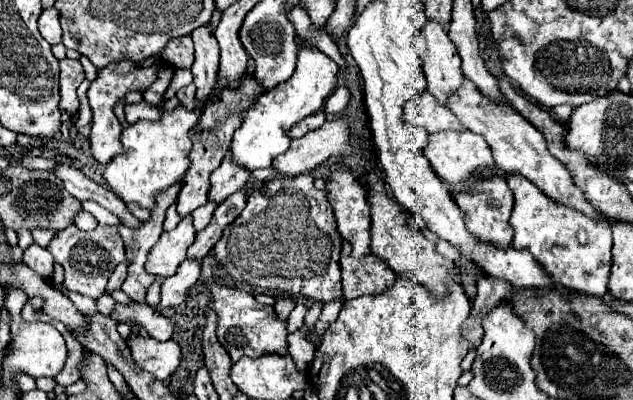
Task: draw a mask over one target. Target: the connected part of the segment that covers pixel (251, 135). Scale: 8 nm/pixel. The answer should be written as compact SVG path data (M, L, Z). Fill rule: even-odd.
M300 39L300 45L302 49L298 53L296 73L286 83L280 83L272 91L264 93L260 101L256 101L256 105L248 111L244 123L234 131L232 149L230 149L232 161L246 171L270 167L280 153L288 151L288 145L292 141L288 137L290 129L304 117L316 113L322 107L324 99L336 89L338 65L330 57L320 53L316 47L306 43L304 39Z

